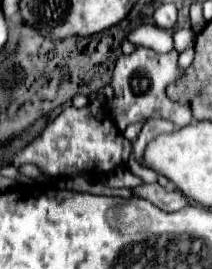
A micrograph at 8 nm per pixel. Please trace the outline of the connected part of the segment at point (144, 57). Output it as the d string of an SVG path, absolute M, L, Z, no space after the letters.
M136 46L136 50L130 56L122 54L116 60L112 80L110 80L110 86L114 90L112 118L118 126L118 130L124 132L124 128L128 124L140 122L144 118L166 118L166 120L174 122L178 128L188 126L192 120L192 112L188 110L188 106L172 102L166 96L166 86L170 82L178 80L180 76L182 76L182 72L178 70L178 52L176 50L166 52L166 54L158 54L150 48Z

